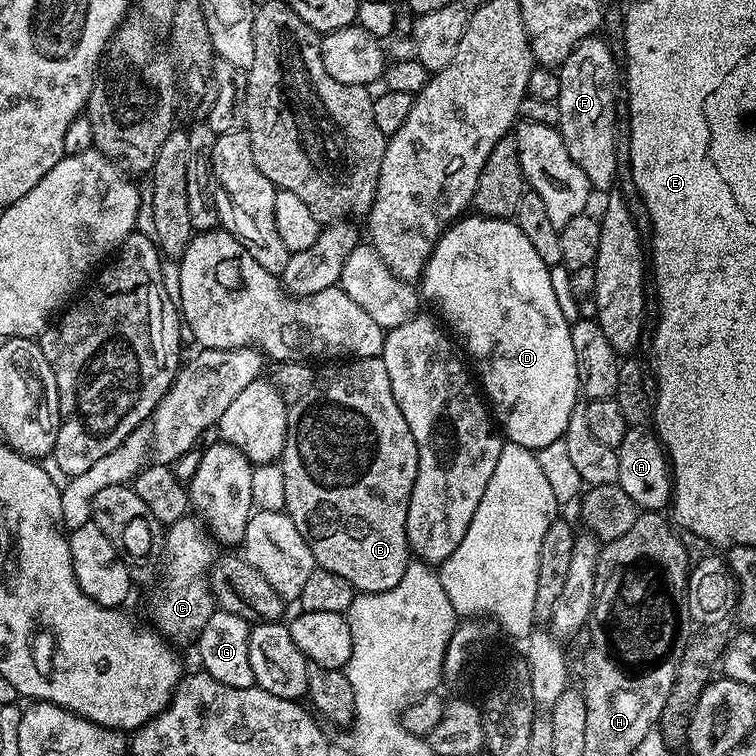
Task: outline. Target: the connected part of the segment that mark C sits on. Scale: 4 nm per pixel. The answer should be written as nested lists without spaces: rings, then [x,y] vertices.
[[[189,514],[183,516],[178,522],[167,525],[164,555],[162,561],[164,589],[161,592],[154,593],[152,601],[148,604],[148,612],[152,615],[153,620],[151,620],[151,623],[156,631],[169,642],[177,642],[176,640],[195,641],[202,630],[202,626],[206,626],[206,622],[210,622],[210,618],[218,611],[210,583],[210,573],[218,559],[218,545],[212,539],[212,533],[204,527],[203,523],[195,515]]]

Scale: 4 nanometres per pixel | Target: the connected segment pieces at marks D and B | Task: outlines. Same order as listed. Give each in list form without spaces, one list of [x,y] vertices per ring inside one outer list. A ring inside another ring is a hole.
[[[465,214],[455,224],[444,229],[444,233],[438,238],[438,242],[434,246],[434,250],[424,267],[424,272],[418,281],[418,288],[423,299],[427,303],[429,300],[444,315],[445,321],[443,320],[443,323],[456,331],[457,337],[455,336],[455,339],[457,341],[460,339],[464,343],[464,348],[468,351],[469,358],[472,359],[473,365],[471,364],[471,367],[478,377],[479,387],[490,405],[491,415],[494,417],[499,431],[506,437],[507,443],[526,446],[533,450],[563,440],[564,431],[570,422],[570,414],[578,407],[579,400],[576,399],[581,399],[582,396],[578,382],[578,358],[574,358],[574,342],[570,342],[572,324],[562,315],[562,309],[558,307],[558,298],[554,295],[554,286],[550,286],[549,267],[546,262],[542,262],[542,258],[538,258],[538,253],[535,252],[534,246],[530,246],[526,234],[522,234],[522,230],[511,219],[499,220],[493,216]]]
[[[371,356],[365,360],[356,358],[351,362],[340,362],[335,366],[313,367],[308,362],[280,362],[275,365],[275,368],[274,383],[282,394],[282,402],[286,402],[288,419],[284,452],[278,461],[282,474],[286,478],[284,511],[292,519],[294,526],[298,526],[298,534],[306,538],[306,546],[310,546],[310,554],[314,554],[317,568],[325,568],[330,570],[330,574],[339,574],[341,578],[346,578],[346,582],[350,582],[350,586],[356,589],[357,593],[394,590],[394,586],[402,582],[402,574],[406,574],[410,563],[406,514],[410,506],[410,494],[414,490],[414,482],[418,474],[418,446],[415,445],[410,426],[407,425],[406,418],[403,417],[402,410],[395,401],[388,367],[383,364],[380,356]]]

